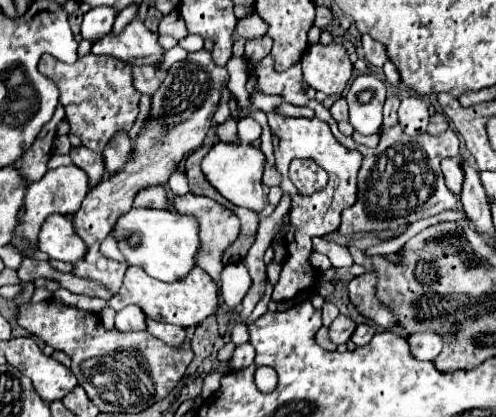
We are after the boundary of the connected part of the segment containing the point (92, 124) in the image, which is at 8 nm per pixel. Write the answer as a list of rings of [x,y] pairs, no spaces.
[[[87,54],[75,64],[65,64],[53,56],[43,56],[39,72],[51,78],[61,90],[61,104],[67,112],[71,134],[79,136],[85,148],[103,152],[103,146],[107,146],[117,132],[129,132],[133,128],[141,94],[137,94],[137,88],[133,86],[133,72],[127,62],[113,56]]]

